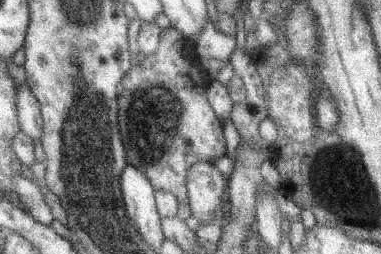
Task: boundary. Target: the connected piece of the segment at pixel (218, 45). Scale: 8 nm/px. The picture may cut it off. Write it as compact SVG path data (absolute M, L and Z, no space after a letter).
M208 21L207 28L195 38L195 41L197 43L193 51L199 62L204 65L211 58L218 58L228 63L236 50L236 38L224 34L220 28L216 29L211 21Z

